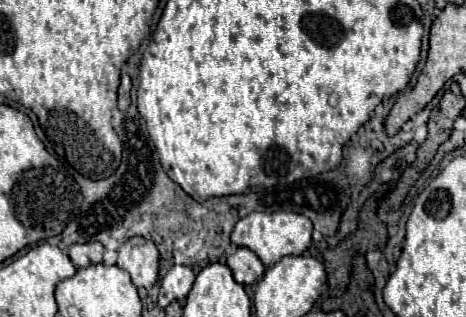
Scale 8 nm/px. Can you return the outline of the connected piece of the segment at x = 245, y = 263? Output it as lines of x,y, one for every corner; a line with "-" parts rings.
236,248
232,254
228,254
226,262
234,274
234,280
242,286
250,286
260,280
266,270
260,258
248,248

